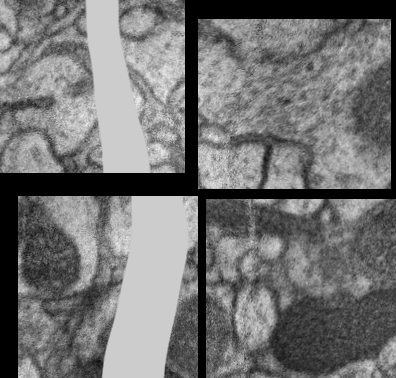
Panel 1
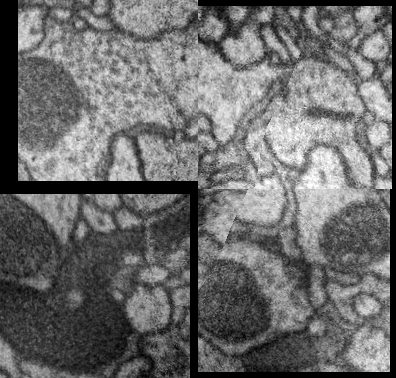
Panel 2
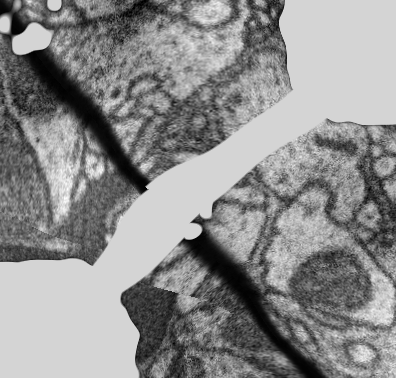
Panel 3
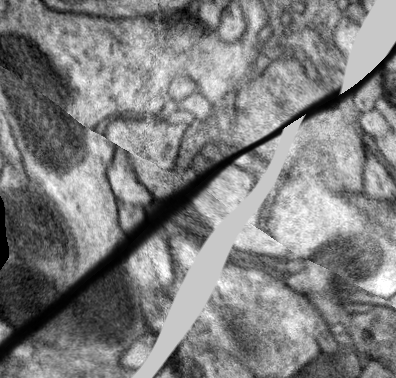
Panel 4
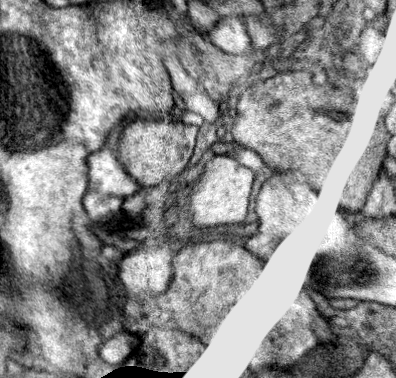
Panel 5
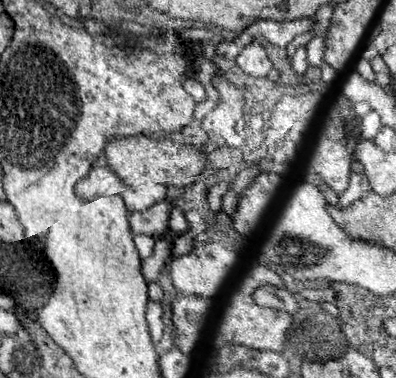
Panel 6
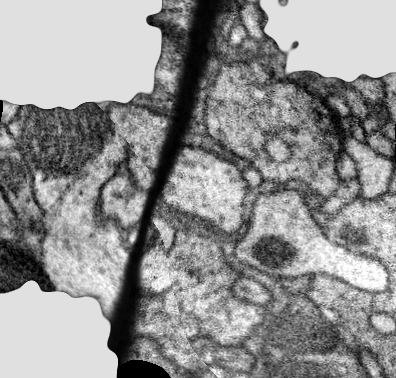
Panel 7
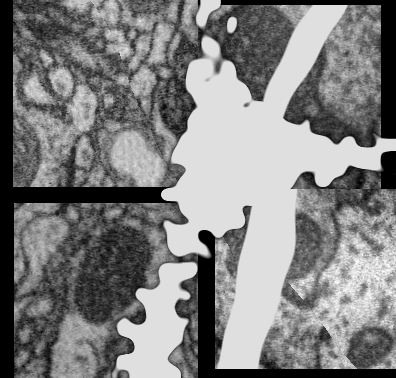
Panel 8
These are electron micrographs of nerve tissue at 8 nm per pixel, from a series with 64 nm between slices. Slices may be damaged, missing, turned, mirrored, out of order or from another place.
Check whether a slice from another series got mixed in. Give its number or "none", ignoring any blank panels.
8

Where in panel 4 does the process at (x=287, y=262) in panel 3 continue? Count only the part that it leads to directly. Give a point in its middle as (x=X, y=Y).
(x=328, y=245)

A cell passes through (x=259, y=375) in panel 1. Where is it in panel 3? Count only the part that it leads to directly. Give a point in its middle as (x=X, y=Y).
(x=160, y=370)

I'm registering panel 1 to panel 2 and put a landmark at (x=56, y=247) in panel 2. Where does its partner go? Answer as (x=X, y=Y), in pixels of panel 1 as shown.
(x=352, y=245)

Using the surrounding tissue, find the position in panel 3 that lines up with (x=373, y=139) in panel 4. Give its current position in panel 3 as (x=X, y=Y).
(x=380, y=183)

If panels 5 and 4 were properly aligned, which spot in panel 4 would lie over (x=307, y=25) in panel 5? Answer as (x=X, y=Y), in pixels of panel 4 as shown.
(x=289, y=8)

